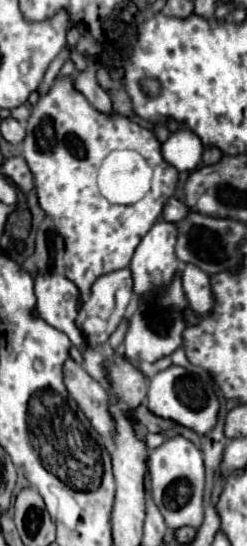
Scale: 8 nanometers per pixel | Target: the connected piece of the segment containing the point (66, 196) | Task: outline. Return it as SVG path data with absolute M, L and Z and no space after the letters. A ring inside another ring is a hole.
M57 76L55 78L53 88L45 96L41 96L37 100L37 104L31 108L31 116L27 120L25 130L27 130L27 136L23 140L23 156L25 156L31 172L35 174L35 190L39 196L39 204L53 218L53 226L57 230L55 270L59 274L63 274L65 278L69 278L71 282L75 282L81 290L81 298L87 300L91 284L99 276L129 266L135 248L139 246L139 242L143 240L147 230L151 230L151 226L157 222L167 198L173 194L173 190L177 186L177 170L163 160L161 144L151 130L141 128L139 124L131 122L125 116L119 116L119 114L107 116L107 114L97 112L87 102L87 98L83 98L83 94L79 94L79 90L75 90L73 76ZM113 150L135 150L145 158L145 162L153 170L151 190L135 204L117 206L117 204L107 202L107 198L103 194L99 194L97 172L99 172L103 158Z

